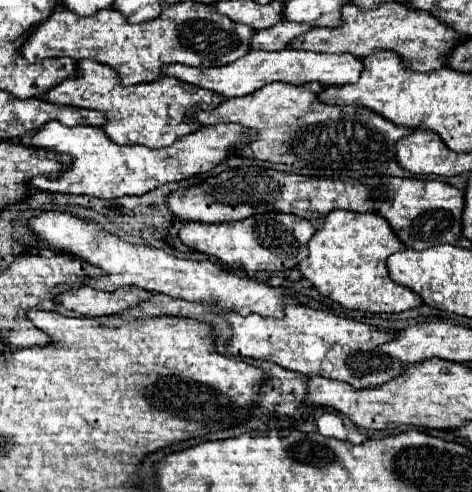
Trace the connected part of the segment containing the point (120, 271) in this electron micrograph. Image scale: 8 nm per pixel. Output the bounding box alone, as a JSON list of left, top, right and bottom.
[31,212,291,318]

